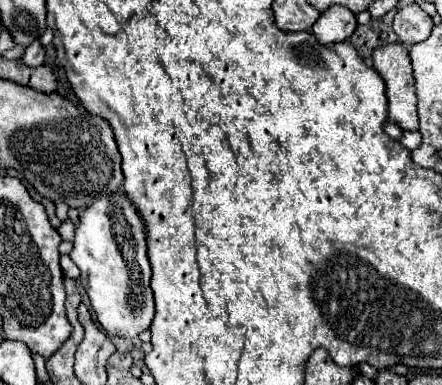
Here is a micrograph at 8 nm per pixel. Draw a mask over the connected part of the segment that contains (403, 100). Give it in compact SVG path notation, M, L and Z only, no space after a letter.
M401 42L379 46L373 52L373 68L385 80L387 120L403 130L417 130L417 96L411 58Z

